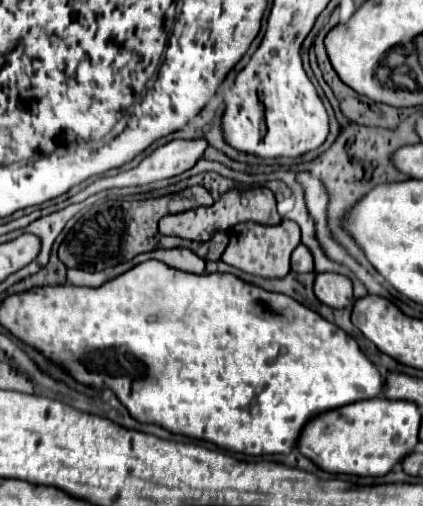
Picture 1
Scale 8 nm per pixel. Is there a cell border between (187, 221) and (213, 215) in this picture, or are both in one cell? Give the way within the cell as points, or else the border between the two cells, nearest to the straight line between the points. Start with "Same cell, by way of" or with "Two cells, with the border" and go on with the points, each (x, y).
Same cell, by way of (200, 219)

